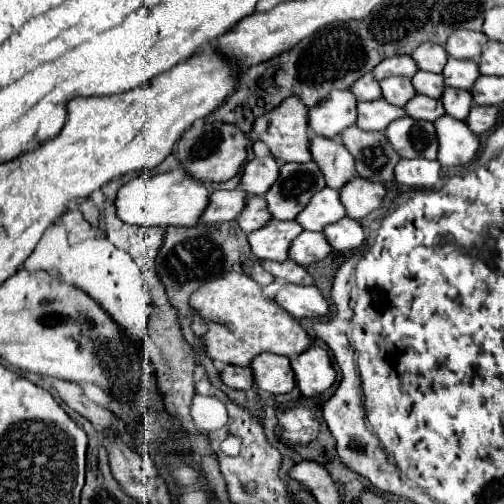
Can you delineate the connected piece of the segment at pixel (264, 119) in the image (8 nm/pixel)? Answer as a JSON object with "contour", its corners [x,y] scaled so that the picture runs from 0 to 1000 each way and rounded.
{"contour":[[[587,192],[563,196],[548,216],[540,216],[540,220],[524,224],[520,232],[512,232],[504,240],[504,256],[516,268],[516,276],[536,292],[540,308],[556,323],[571,323],[571,319],[611,323],[611,319],[619,319],[619,304],[611,300],[611,284],[615,284],[611,212],[603,212],[603,204],[595,204],[595,196],[587,196]]]}

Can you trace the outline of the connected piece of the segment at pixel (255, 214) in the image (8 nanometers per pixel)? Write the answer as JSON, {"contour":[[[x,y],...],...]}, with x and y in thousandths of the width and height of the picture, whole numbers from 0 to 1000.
{"contour":[[[504,387],[504,391],[492,391],[488,399],[492,403],[472,431],[472,446],[484,462],[500,462],[524,450],[540,435],[540,427],[532,427],[532,403],[524,403],[524,391]]]}

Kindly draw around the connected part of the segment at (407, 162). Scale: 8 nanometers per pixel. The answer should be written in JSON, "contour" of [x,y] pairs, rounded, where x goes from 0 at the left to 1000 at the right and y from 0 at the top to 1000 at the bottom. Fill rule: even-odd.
{"contour":[[[794,315],[786,327],[786,359],[806,371],[861,375],[873,367],[877,327],[853,315]]]}

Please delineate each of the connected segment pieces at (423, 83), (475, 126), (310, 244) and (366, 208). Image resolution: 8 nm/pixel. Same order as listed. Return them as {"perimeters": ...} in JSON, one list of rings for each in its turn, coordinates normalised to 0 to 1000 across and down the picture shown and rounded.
{"perimeters":[[[[829,141],[829,145],[817,153],[817,165],[821,165],[821,173],[825,173],[829,185],[849,188],[849,192],[873,196],[873,188],[881,185],[881,149],[877,149],[877,145]]],[[[940,208],[933,216],[933,228],[929,228],[925,244],[940,264],[964,264],[968,256],[976,256],[984,248],[988,224],[992,224],[992,216],[980,212],[980,208],[960,208],[960,212]]],[[[599,458],[579,478],[579,490],[575,490],[575,510],[599,530],[607,530],[615,522],[627,522],[627,518],[639,518],[655,502],[659,502],[659,490],[643,474],[643,462],[627,462],[627,458],[623,462],[619,458]]],[[[702,351],[675,375],[675,395],[687,411],[690,431],[718,435],[742,415],[758,407],[758,395],[766,391],[766,371],[754,363],[738,363],[730,355]]]]}

